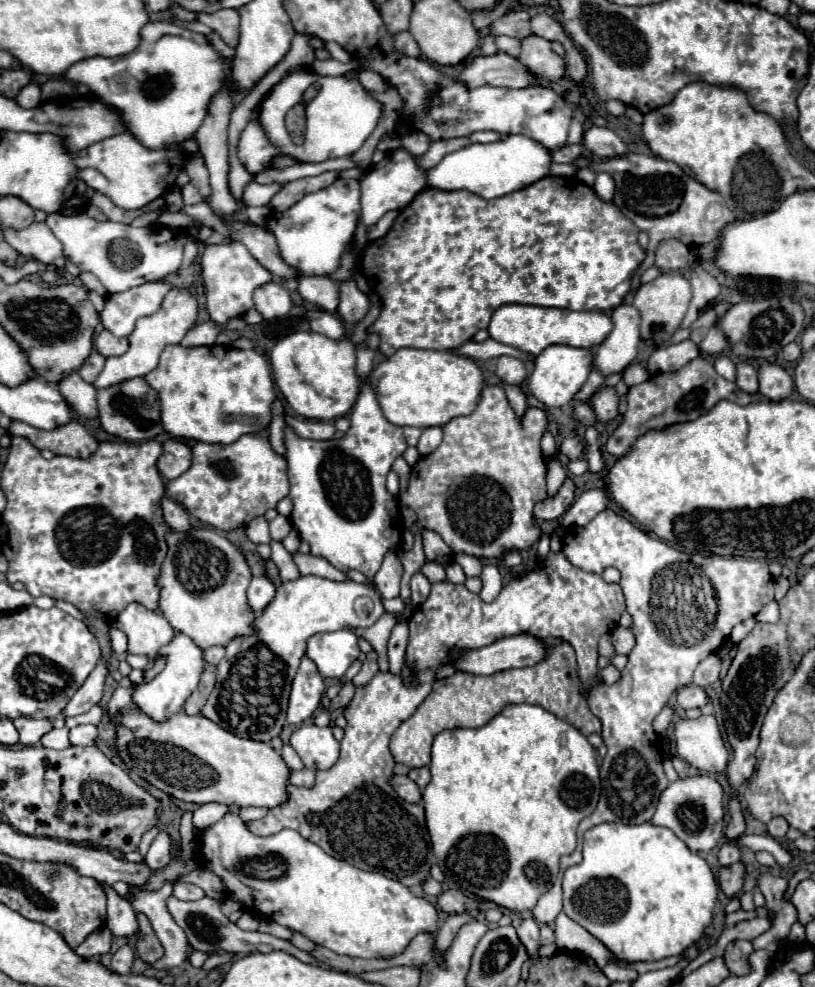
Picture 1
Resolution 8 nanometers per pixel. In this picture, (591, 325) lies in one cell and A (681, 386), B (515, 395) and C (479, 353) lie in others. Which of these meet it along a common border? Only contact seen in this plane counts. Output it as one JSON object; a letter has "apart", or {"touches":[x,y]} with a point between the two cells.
{"A":"apart","B":"apart","C":{"touches":[512,346]}}

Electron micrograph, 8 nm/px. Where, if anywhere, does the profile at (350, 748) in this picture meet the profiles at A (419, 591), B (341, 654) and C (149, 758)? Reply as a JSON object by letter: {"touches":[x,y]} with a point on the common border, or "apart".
{"A":{"touches":[425,598]},"B":"apart","C":{"touches":[282,802]}}

